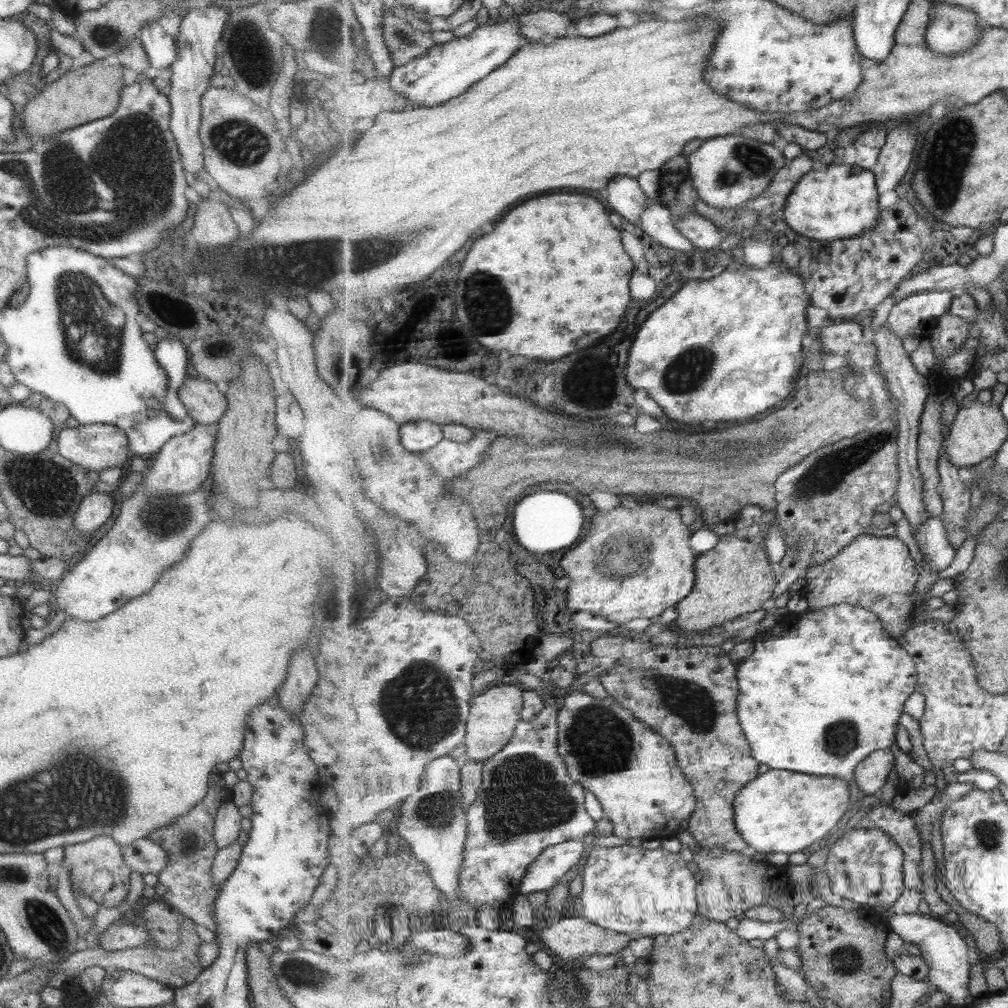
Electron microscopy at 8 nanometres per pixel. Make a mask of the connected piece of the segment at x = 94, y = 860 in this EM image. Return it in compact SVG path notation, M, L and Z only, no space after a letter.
M93 835L93 838L77 844L62 846L62 862L69 867L70 888L83 892L99 906L119 906L131 888L129 873L132 871L123 860L120 845L109 836Z

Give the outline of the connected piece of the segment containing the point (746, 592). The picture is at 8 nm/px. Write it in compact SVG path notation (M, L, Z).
M740 533L723 535L720 537L719 544L702 554L696 559L696 587L694 591L676 604L680 615L676 620L677 626L683 631L704 631L711 632L714 628L721 629L721 624L725 620L733 620L741 614L757 612L763 608L763 604L773 598L775 586L780 582L780 572L778 567L773 564L768 555L764 543L751 542L742 537Z

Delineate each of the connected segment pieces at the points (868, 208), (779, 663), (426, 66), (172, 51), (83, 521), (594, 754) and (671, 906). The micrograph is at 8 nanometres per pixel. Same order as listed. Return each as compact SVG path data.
M833 163L829 170L813 169L795 187L785 205L787 224L803 238L821 243L855 239L875 229L883 208L879 207L880 190L873 170L859 165Z
M836 604L805 613L785 614L777 626L759 635L754 643L753 653L738 663L738 716L743 730L746 732L754 756L760 763L770 769L790 770L808 775L834 776L853 780L859 763L864 762L877 750L891 749L897 742L899 720L903 716L905 704L917 692L918 668L912 654L885 627L884 622L874 612L864 606L852 604Z
M496 19L493 24L479 24L470 34L438 44L415 60L395 67L389 77L390 83L410 102L418 102L421 107L435 108L465 95L469 87L507 64L525 45L524 41L528 42L522 35L519 21Z
M152 20L141 28L138 39L153 68L165 70L176 59L177 39L166 34L157 20Z
M91 492L81 499L76 513L72 516L73 528L81 534L89 534L93 530L95 538L98 536L98 528L105 524L107 518L111 516L113 504L117 498L111 498L109 494L97 494Z
M575 688L559 710L559 754L565 761L569 776L582 784L601 803L604 818L615 826L615 835L624 838L657 838L667 840L679 836L696 811L696 790L681 770L675 748L669 740L633 716L615 698L593 698Z
M621 845L593 849L583 869L583 891L580 900L584 915L603 928L632 936L633 939L643 936L676 935L692 927L699 914L698 881L689 870L687 861L680 853L671 852L663 846L647 850L638 846Z

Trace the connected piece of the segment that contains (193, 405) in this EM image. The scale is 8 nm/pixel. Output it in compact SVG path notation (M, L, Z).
M199 376L187 377L176 394L190 417L202 425L217 423L228 405L215 383Z

